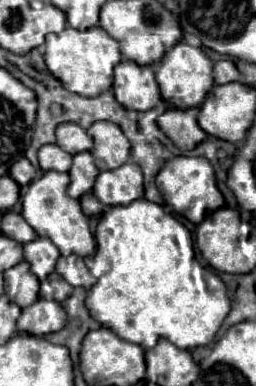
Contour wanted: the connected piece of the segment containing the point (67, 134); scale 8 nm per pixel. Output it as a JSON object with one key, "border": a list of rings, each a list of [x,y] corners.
{"border":[[[61,123],[55,133],[57,133],[57,145],[71,155],[93,149],[93,139],[77,123]]]}

